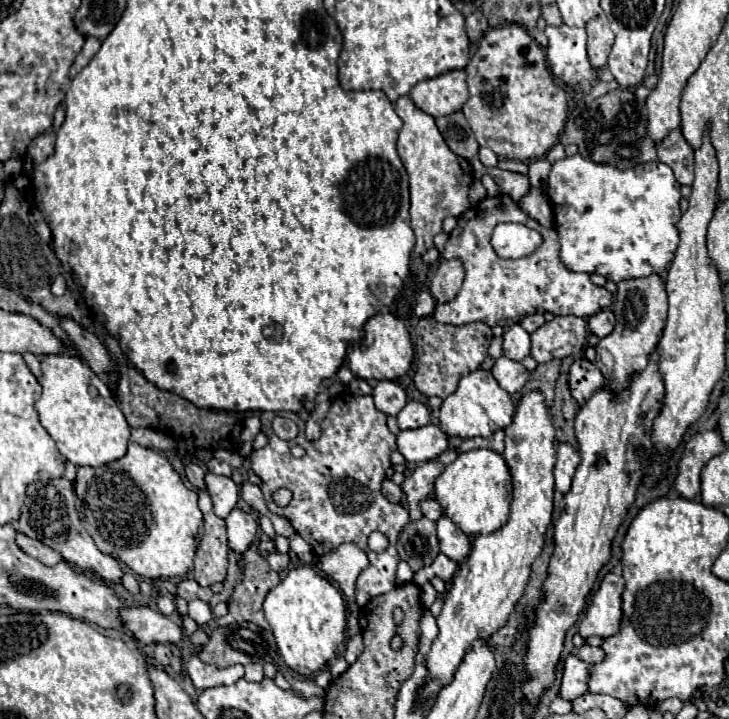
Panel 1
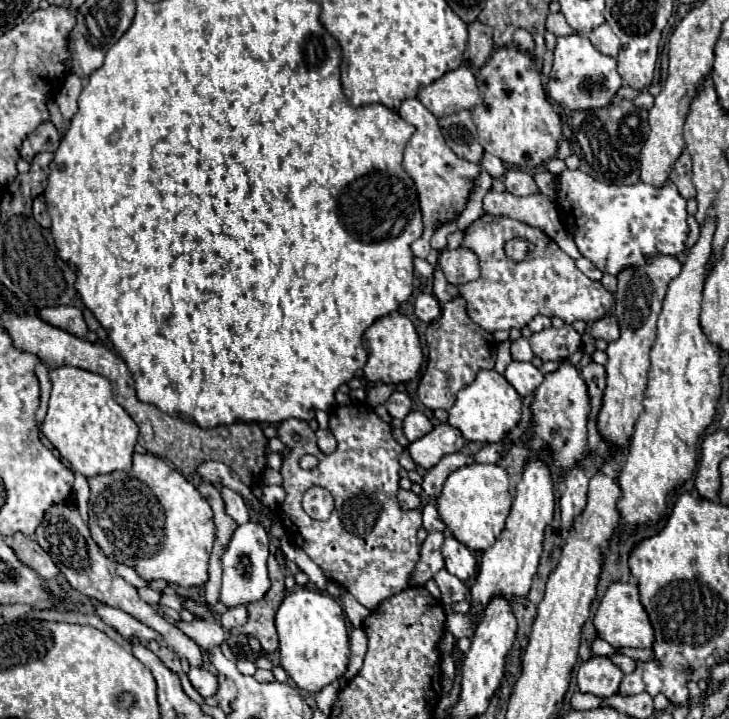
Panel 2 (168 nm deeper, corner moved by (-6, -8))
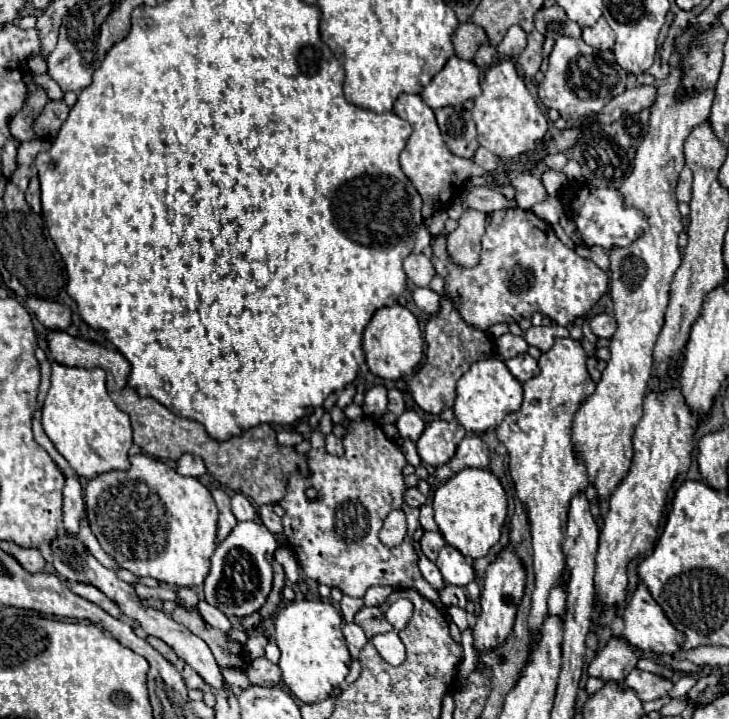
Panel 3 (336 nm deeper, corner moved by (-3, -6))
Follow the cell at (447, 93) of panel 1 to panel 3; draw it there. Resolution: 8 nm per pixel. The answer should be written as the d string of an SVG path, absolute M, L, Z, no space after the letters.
M451 57L447 65L423 87L421 99L431 109L455 107L481 95L481 73L473 61Z

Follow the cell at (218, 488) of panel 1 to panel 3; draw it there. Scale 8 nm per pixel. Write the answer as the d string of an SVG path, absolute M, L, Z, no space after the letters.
M235 493L231 497L231 509L233 509L233 515L237 517L237 521L251 521L257 515L255 507L243 493Z

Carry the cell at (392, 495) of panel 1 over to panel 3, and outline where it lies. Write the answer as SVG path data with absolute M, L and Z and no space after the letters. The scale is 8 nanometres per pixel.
M407 489L405 495L403 495L405 503L411 505L411 507L421 507L425 503L425 495L419 493L419 489Z

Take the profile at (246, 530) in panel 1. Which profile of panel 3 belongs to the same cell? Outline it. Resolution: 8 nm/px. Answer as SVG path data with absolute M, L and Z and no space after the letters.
M237 523L227 539L217 545L211 557L211 571L205 579L205 601L229 617L243 617L259 611L271 593L271 559L275 549L277 541L263 523Z

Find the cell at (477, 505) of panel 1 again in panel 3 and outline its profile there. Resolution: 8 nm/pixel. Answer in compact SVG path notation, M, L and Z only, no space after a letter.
M467 467L435 489L433 509L435 523L445 541L463 555L477 559L485 557L501 537L501 527L507 517L507 495L501 481L489 469Z

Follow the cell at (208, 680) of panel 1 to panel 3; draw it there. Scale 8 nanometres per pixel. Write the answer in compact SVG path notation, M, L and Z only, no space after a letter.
M185 665L185 671L183 671L183 679L185 679L185 685L189 689L201 689L203 693L209 691L209 685L201 679L201 675L197 671L193 671L189 665Z

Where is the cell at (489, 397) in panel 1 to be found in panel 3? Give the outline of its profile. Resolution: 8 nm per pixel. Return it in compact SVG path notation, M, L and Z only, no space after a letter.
M483 359L483 361L473 363L471 369L457 381L457 399L453 405L453 413L455 413L455 419L465 427L465 431L485 433L487 429L495 429L505 419L505 415L517 411L521 407L521 401L523 401L521 383L511 375L507 365L501 359Z

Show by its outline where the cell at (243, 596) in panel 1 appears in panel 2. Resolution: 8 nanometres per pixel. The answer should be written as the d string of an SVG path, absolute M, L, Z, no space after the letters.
M273 554L268 557L268 571L270 571L272 587L262 601L248 605L250 617L248 617L248 623L242 627L242 631L244 635L254 635L260 641L262 649L266 649L268 653L274 653L278 649L274 615L286 595L286 589L284 589L285 576L282 573L282 567Z

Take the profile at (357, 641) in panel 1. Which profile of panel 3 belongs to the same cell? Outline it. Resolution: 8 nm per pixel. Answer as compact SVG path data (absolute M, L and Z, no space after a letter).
M347 623L347 625L343 625L343 635L345 635L345 641L347 641L347 647L349 647L351 657L357 659L359 657L359 651L367 643L367 637L365 637L363 629L359 625L355 625L355 623Z

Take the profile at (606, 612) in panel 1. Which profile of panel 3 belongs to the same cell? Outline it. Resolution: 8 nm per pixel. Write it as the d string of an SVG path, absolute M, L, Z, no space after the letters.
M643 583L637 585L631 599L625 603L621 619L625 625L621 637L625 637L635 647L651 649L659 655L671 655L681 649L679 645L683 635L671 627L661 607L651 599Z

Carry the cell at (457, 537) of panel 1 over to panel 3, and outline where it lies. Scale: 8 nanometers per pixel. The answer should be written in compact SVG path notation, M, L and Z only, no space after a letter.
M445 545L439 551L437 567L447 583L453 583L459 587L465 587L467 583L471 583L475 579L475 571L473 571L471 563L451 545Z

